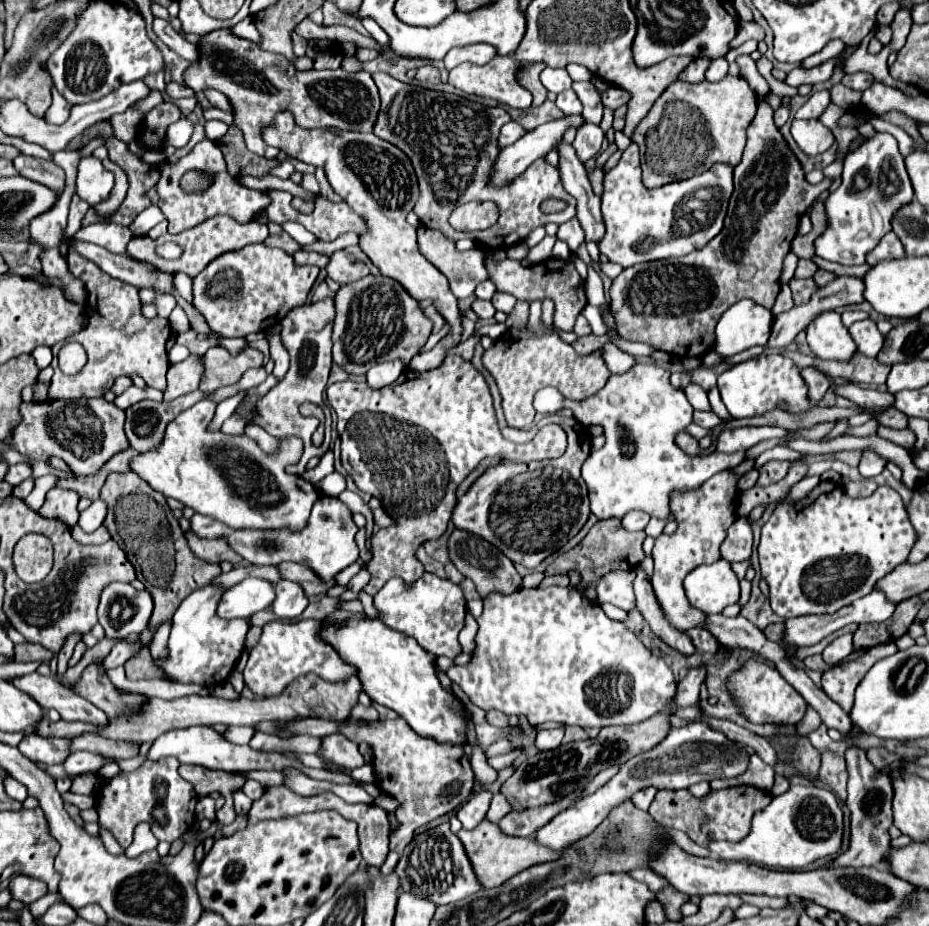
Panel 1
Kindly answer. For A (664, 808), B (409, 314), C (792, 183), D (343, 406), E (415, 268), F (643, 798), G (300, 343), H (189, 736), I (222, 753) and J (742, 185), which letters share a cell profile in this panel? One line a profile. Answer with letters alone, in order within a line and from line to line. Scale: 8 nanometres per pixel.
A
B
C J
D
E
F
G
H I

